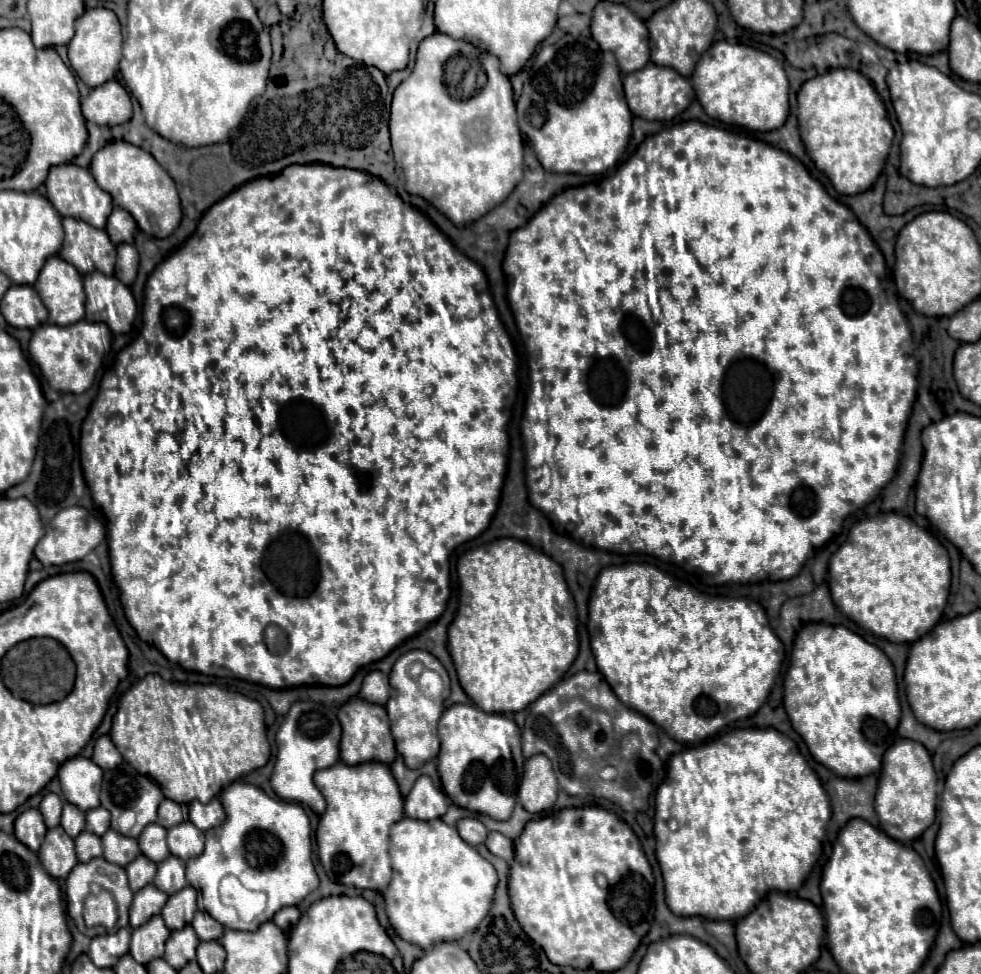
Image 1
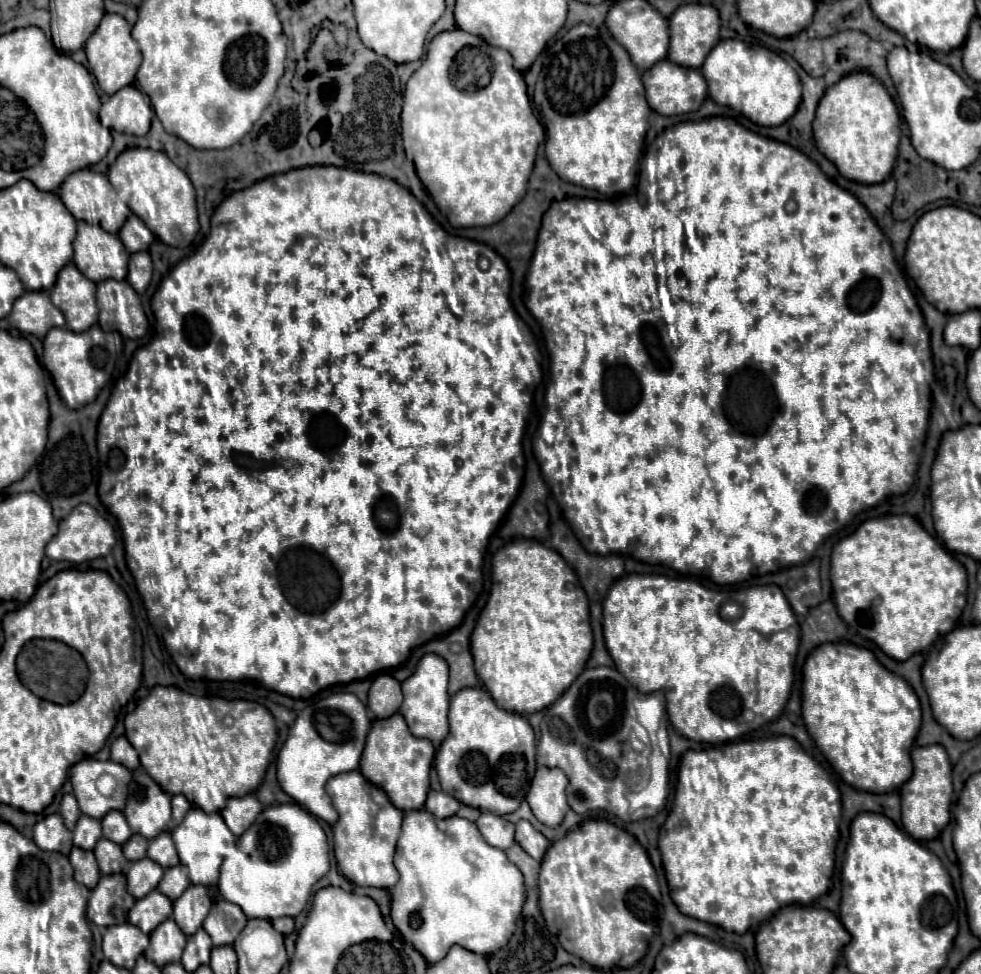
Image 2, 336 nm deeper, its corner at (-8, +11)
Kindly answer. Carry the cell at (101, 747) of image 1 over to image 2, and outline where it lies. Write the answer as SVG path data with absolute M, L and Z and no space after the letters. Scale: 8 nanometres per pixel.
M118 737L112 743L112 755L110 755L110 759L118 761L120 765L126 765L126 769L130 769L130 771L140 765L138 753L136 753L136 749L130 745L130 741L126 737Z

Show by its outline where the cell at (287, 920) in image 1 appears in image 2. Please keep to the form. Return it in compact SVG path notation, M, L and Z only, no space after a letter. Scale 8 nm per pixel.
M278 917L272 921L274 929L278 929L282 935L288 935L294 931L294 919L292 917Z

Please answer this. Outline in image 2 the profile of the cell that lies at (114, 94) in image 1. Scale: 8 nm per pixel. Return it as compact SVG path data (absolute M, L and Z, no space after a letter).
M128 85L110 95L100 109L102 125L128 135L146 135L150 129L152 107L146 105L142 93Z

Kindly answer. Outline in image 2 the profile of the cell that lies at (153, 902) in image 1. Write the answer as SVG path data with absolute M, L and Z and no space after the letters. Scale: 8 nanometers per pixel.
M154 889L154 893L148 893L142 897L142 901L136 901L134 907L128 913L128 921L132 925L138 925L144 933L152 933L166 917L170 917L172 901Z

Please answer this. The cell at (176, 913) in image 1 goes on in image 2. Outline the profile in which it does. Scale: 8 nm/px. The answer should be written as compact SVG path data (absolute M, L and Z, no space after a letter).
M190 885L176 901L174 901L174 921L182 929L182 933L192 935L202 927L204 917L212 907L212 899L208 887L204 885Z

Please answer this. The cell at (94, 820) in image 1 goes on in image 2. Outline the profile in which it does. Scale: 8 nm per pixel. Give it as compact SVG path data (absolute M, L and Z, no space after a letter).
M114 809L114 811L106 813L106 817L102 817L100 821L102 821L102 835L118 845L122 845L132 835L122 811Z

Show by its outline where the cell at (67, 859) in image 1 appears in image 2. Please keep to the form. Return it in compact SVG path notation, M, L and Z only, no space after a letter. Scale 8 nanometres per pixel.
M72 847L68 859L70 859L72 867L74 867L74 879L76 879L78 883L86 885L88 889L94 889L94 885L96 885L98 879L100 879L100 871L98 871L94 853L92 853L92 851L86 851L86 849Z

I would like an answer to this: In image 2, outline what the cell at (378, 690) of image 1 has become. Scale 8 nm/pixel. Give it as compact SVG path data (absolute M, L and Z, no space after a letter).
M380 673L370 687L368 693L368 711L372 717L376 719L384 719L390 717L398 711L402 703L402 691L400 691L400 683L388 675L388 673Z

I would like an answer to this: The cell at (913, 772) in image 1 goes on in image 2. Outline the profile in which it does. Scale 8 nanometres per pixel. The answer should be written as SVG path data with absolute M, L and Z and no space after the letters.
M926 745L912 749L914 773L900 787L902 799L902 825L916 841L928 841L938 837L940 831L950 823L950 803L952 803L952 765L948 761L946 749L942 745Z

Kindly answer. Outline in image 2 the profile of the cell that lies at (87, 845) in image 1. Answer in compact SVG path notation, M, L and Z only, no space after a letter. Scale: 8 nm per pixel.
M104 837L94 847L94 855L96 855L96 861L98 861L102 875L124 873L128 867L128 861L122 855L122 847L114 845L114 841L106 841Z

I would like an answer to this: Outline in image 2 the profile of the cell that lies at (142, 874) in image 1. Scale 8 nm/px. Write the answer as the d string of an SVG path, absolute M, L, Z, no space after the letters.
M144 857L142 861L134 861L126 873L130 895L134 899L142 899L146 893L158 887L162 873L164 869L156 861L150 861L148 857Z

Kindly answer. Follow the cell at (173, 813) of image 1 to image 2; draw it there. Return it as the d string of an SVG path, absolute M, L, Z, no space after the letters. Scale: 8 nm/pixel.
M172 795L172 825L180 825L192 805L184 795Z

